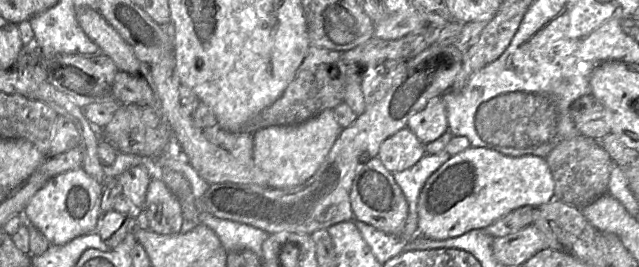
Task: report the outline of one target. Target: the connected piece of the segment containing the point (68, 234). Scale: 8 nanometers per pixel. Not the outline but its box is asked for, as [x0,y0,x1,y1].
[23,167,103,245]

